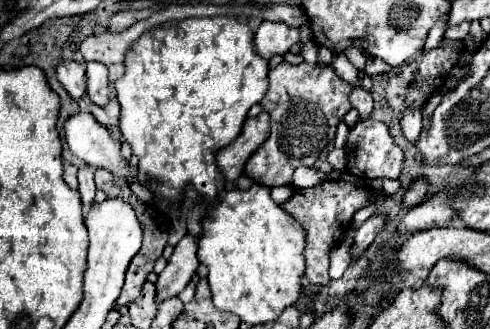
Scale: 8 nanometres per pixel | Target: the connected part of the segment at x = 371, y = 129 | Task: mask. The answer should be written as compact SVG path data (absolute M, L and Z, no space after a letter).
M358 120L350 130L348 130L348 140L346 140L346 172L362 178L362 180L374 180L374 178L398 178L404 170L404 150L394 144L392 136L388 134L388 126L376 120Z

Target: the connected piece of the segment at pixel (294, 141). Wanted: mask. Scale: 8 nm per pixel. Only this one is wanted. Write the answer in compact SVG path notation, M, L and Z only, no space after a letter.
M280 62L270 70L270 88L262 98L262 108L270 114L268 140L248 158L244 174L268 188L292 184L292 174L298 166L314 166L320 152L336 136L338 122L352 108L350 96L352 84L342 80L332 66L308 64L298 66Z

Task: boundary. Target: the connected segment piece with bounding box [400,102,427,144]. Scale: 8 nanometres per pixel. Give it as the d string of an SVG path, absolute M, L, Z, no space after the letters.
M425 102L420 108L407 108L403 112L403 118L400 122L401 129L406 139L414 144L418 141L422 130L422 113L426 106Z

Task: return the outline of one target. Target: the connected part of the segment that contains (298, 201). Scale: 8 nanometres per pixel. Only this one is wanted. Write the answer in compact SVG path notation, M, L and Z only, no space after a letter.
M326 180L318 186L312 188L302 188L296 190L292 200L284 202L282 208L300 224L304 224L306 230L306 250L304 250L304 258L306 258L306 278L312 284L328 284L328 258L332 248L342 240L342 234L350 228L352 216L356 210L370 206L368 202L368 190L362 186L354 186L348 182L334 182L334 180Z

